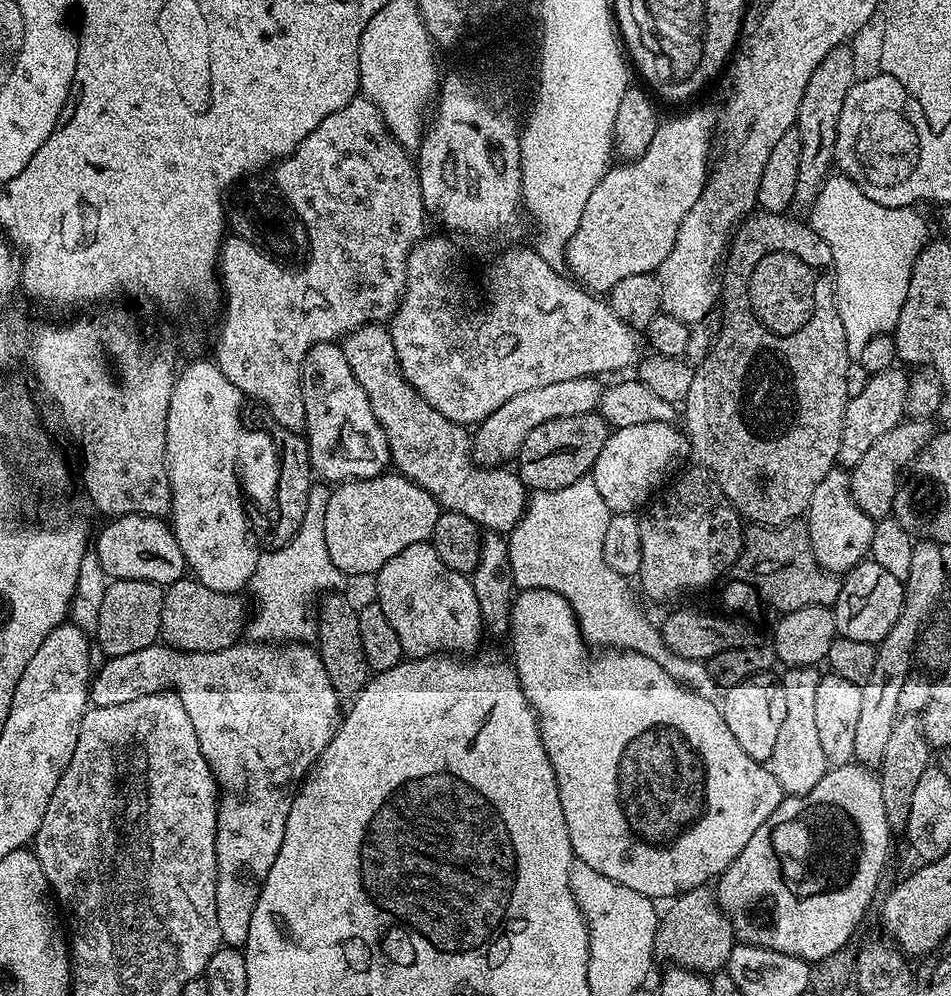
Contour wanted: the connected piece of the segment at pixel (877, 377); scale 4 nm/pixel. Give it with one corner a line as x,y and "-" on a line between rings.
893,366
881,372
871,373
866,386
863,387
862,394
849,399
846,414
842,418
842,442
838,446
838,461
845,469
851,470
855,464
862,462
862,454
866,454
866,450
870,450
870,446
874,446
874,442
878,442
882,434
894,430
894,426
898,426
906,419
906,394
910,376
907,371
904,373
903,370
905,371
903,367

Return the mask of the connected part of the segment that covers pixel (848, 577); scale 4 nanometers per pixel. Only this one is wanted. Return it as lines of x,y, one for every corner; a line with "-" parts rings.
865,558
855,564
841,579
840,593
834,605
836,614
836,630
839,635
854,638
854,642
870,642
877,645
886,634
890,634
890,626
898,622
898,614
902,614
904,605
904,586
902,581
882,570
871,558

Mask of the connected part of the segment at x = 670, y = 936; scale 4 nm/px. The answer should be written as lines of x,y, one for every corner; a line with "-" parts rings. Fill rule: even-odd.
704,886
692,888
688,892
681,892
669,904
672,905
665,912
663,909
656,926
655,959
669,960
669,965
701,974
721,971
730,958
736,932
728,921
728,915
716,901
715,891

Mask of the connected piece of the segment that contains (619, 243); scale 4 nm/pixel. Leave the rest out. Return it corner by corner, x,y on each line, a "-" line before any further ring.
692,108
689,112
684,112
681,116
666,121
665,124
664,121
657,123
654,138
650,138
650,146
646,146
646,150
641,156
634,160
617,163
617,168
616,165
609,167
608,172
602,178
602,182
598,182
598,186
594,186
593,192
590,193
590,199
586,201
586,210
582,210
582,218
578,221
578,230
574,230
574,238
570,238
568,248
564,251
567,271
574,277
575,283
587,288
593,294
608,294
611,293
614,286
618,286
618,282
622,282
622,278
630,278
630,274
655,273
659,269
660,263
666,258
666,254
670,254
670,250
674,246
674,238
678,238
678,226
682,226
682,218
686,218
686,214
690,212
690,206
694,206
694,202
698,202
698,198
704,189
704,183
708,181
710,171
708,151
711,148
713,151
714,129
717,124
717,109

